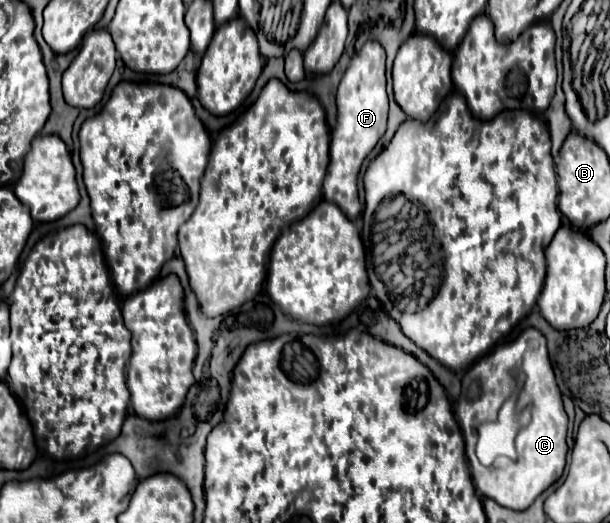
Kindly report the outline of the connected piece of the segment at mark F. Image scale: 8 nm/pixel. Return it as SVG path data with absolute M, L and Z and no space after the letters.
M377 40L365 46L351 58L337 92L337 126L331 138L331 164L323 184L323 198L339 204L339 208L355 220L361 212L357 178L363 160L375 148L387 130L387 92L385 92L385 50Z

